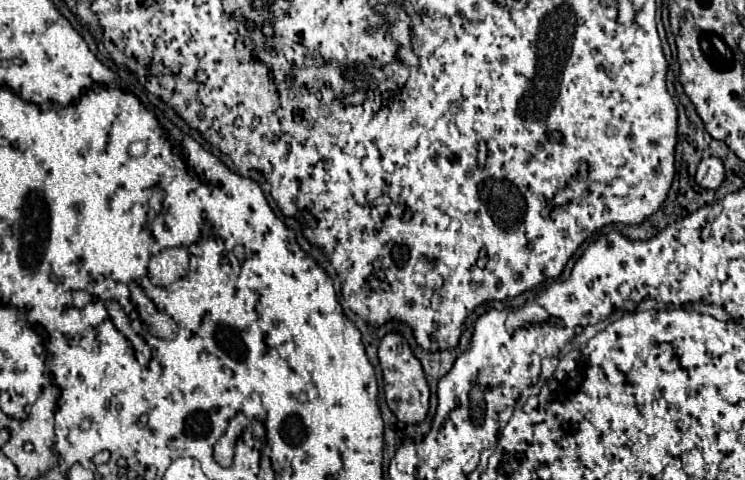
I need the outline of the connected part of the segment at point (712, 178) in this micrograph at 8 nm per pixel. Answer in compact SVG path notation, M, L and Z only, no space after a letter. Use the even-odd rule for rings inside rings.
M708 156L700 162L696 170L696 184L706 190L716 190L724 180L724 166L720 158Z

